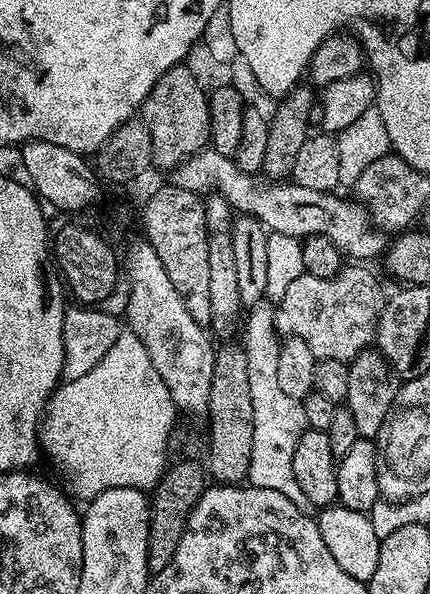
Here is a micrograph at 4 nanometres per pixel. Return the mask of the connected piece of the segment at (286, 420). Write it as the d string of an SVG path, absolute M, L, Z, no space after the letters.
M261 301L253 304L246 311L242 323L243 339L241 345L245 351L245 360L249 360L249 396L253 396L253 456L249 460L249 472L246 481L257 488L273 488L273 492L281 492L301 512L314 515L317 507L310 502L297 485L297 476L293 476L293 452L288 443L278 442L282 430L302 432L308 429L305 420L305 408L300 399L289 396L281 389L277 381L277 356L281 340L275 329L276 303Z

